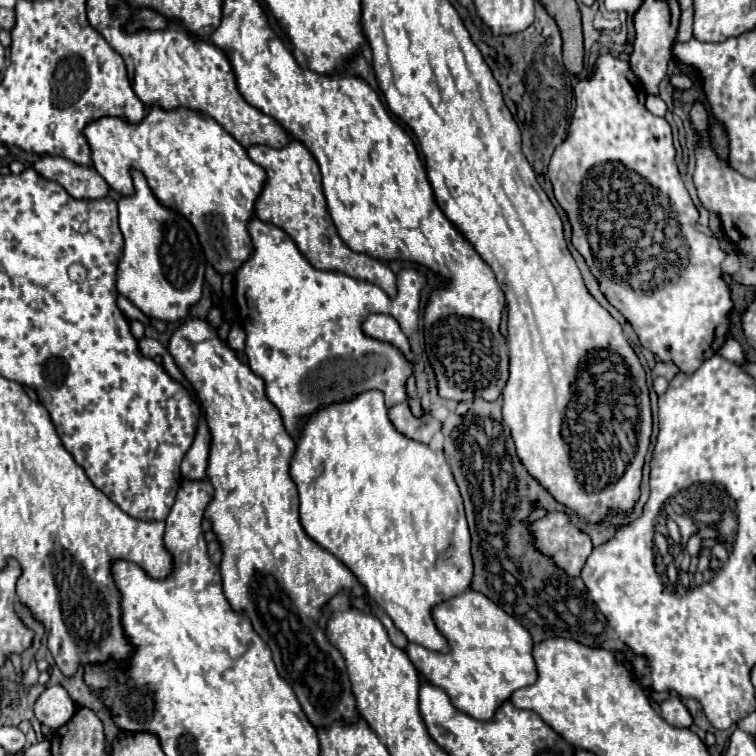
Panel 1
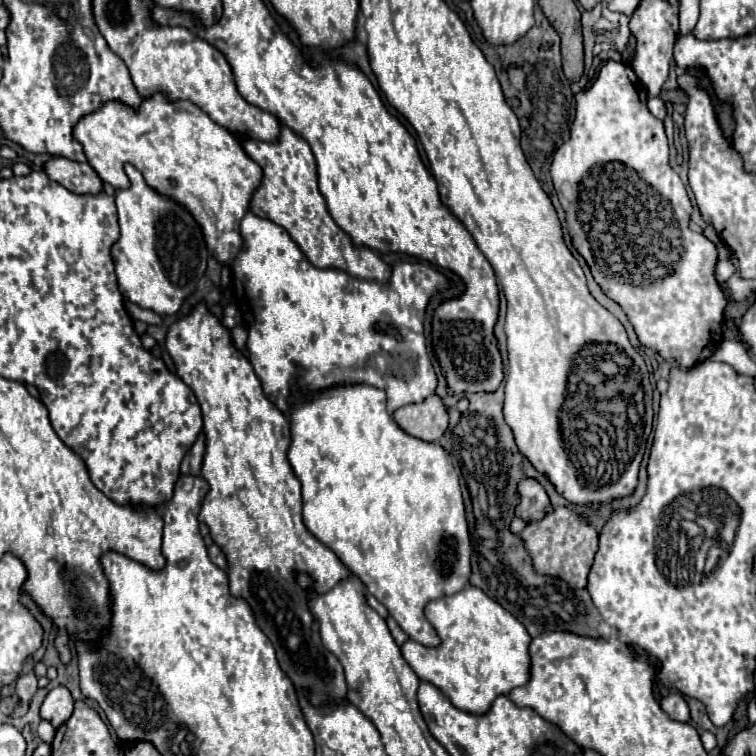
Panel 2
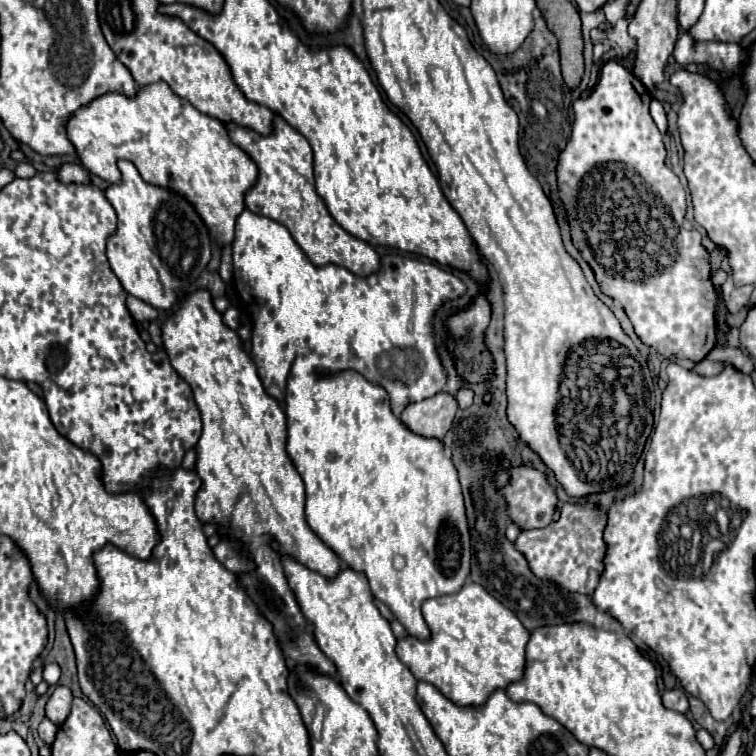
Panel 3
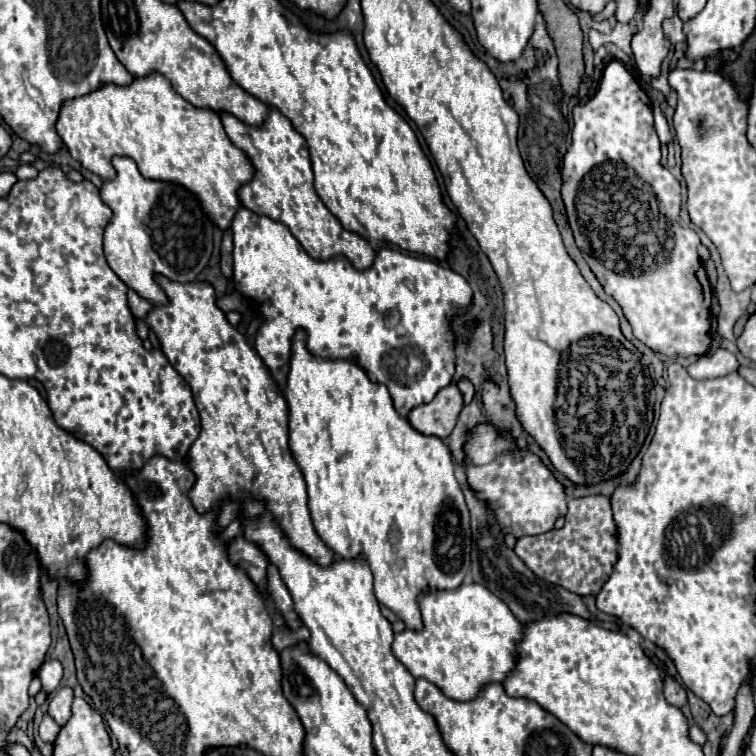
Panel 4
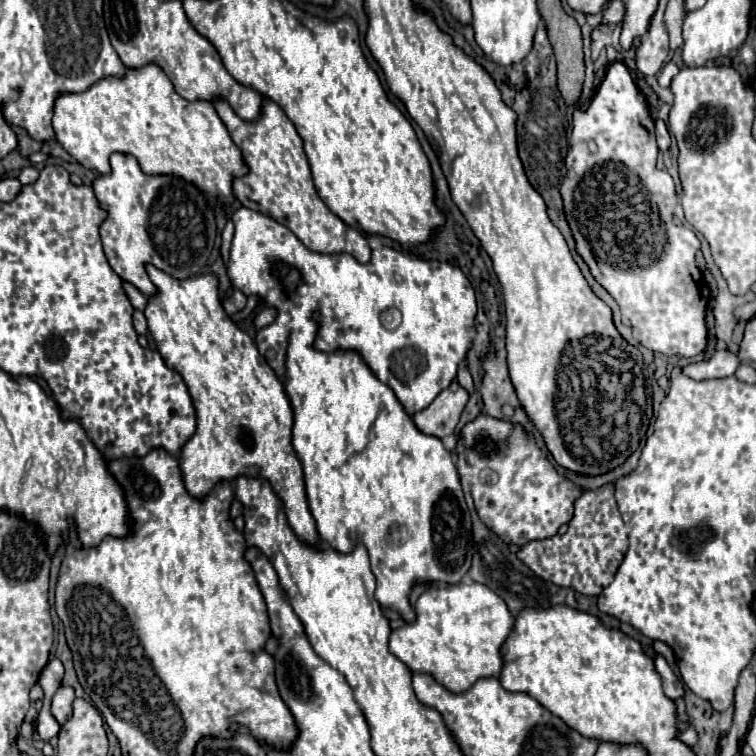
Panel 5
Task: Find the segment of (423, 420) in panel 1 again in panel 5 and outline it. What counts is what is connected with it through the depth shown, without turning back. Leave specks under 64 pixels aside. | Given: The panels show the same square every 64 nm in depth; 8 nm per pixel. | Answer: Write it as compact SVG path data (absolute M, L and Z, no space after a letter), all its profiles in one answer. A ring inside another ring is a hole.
M454 380L446 390L442 390L436 396L436 400L428 408L414 414L414 424L424 434L446 438L454 434L454 428L460 420L460 414L468 398L470 394L458 384L458 380Z

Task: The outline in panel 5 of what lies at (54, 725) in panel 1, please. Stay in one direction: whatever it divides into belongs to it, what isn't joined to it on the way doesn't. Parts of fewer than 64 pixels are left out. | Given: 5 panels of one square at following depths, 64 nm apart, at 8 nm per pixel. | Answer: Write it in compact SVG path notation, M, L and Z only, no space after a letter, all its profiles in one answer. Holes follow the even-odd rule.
M60 686L52 696L52 716L58 720L58 724L66 724L66 720L72 716L72 702L74 702L72 686Z

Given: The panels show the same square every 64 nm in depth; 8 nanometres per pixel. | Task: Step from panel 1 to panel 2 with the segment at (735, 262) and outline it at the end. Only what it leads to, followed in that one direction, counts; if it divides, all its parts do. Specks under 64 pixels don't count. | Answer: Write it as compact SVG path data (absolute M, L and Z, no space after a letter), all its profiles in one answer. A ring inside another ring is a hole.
M720 260L718 264L716 264L716 280L720 282L720 284L724 284L734 272L736 272L736 268L734 268L734 264L730 262L730 260Z

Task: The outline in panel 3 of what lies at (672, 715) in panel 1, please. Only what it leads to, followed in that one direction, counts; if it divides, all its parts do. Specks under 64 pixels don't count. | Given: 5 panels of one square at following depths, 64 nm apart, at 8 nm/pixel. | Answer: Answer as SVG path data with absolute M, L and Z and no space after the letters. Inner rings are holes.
M680 688L666 690L666 692L662 694L662 700L664 700L666 708L678 710L678 712L686 712L686 710L688 710L688 698L686 698L686 692L680 690Z

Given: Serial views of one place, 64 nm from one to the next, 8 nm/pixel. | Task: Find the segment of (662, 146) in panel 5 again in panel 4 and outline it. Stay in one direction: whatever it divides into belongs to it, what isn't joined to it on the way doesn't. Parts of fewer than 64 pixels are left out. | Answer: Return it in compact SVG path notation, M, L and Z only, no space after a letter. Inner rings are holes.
M656 106L654 108L654 122L656 122L656 132L658 132L658 138L662 144L668 144L672 142L672 134L670 134L670 128L668 128L668 122L662 114L662 110Z

